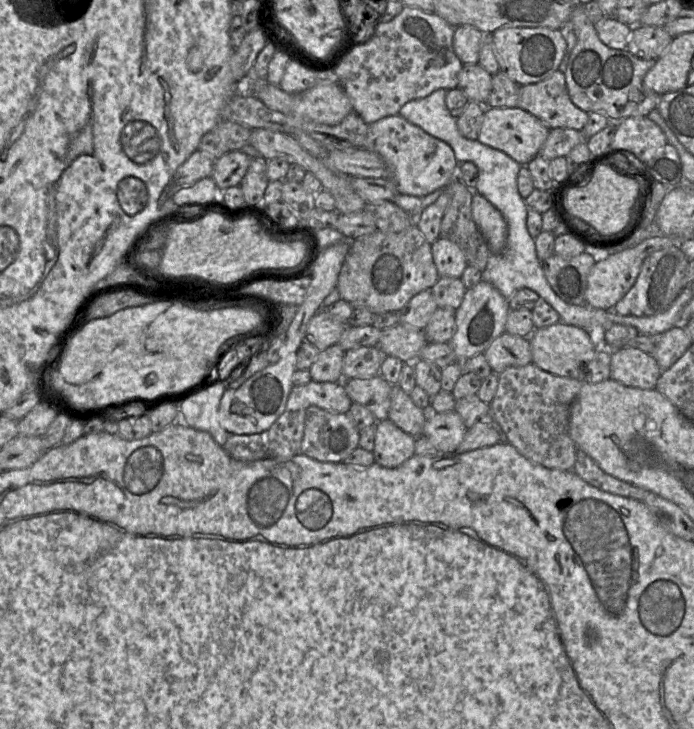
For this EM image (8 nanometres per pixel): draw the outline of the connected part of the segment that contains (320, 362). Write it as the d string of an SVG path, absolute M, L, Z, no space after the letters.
M339 344L319 351L316 361L309 369L311 378L316 382L341 382L342 365L345 352Z

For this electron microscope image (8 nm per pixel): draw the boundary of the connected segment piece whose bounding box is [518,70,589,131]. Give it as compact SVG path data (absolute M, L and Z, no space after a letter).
M559 70L541 82L521 86L518 108L538 118L549 129L582 131L589 115L573 104L568 95L565 74Z

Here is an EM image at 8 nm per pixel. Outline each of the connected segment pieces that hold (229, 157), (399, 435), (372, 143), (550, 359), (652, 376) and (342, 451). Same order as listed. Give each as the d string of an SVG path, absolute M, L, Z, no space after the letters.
M242 150L228 151L215 159L211 177L219 189L219 195L229 187L240 185L250 162L250 156Z
M389 419L375 424L373 454L375 463L396 468L415 455L416 438L402 431Z
M398 114L369 124L366 149L374 151L384 160L389 178L400 194L423 197L444 189L457 176L459 163L452 148Z
M561 321L545 328L535 329L528 338L532 352L532 363L543 371L558 377L584 380L586 366L596 355L595 347L584 329L564 324Z
M624 347L611 355L610 379L627 387L654 389L662 374L655 358L637 348Z
M317 406L306 409L304 435L300 453L319 462L343 462L359 447L360 431L346 413L332 413Z

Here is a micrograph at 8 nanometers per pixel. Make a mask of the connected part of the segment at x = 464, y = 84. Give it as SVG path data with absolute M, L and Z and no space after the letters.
M479 64L463 65L458 74L458 88L470 101L486 105L491 92L492 75Z

